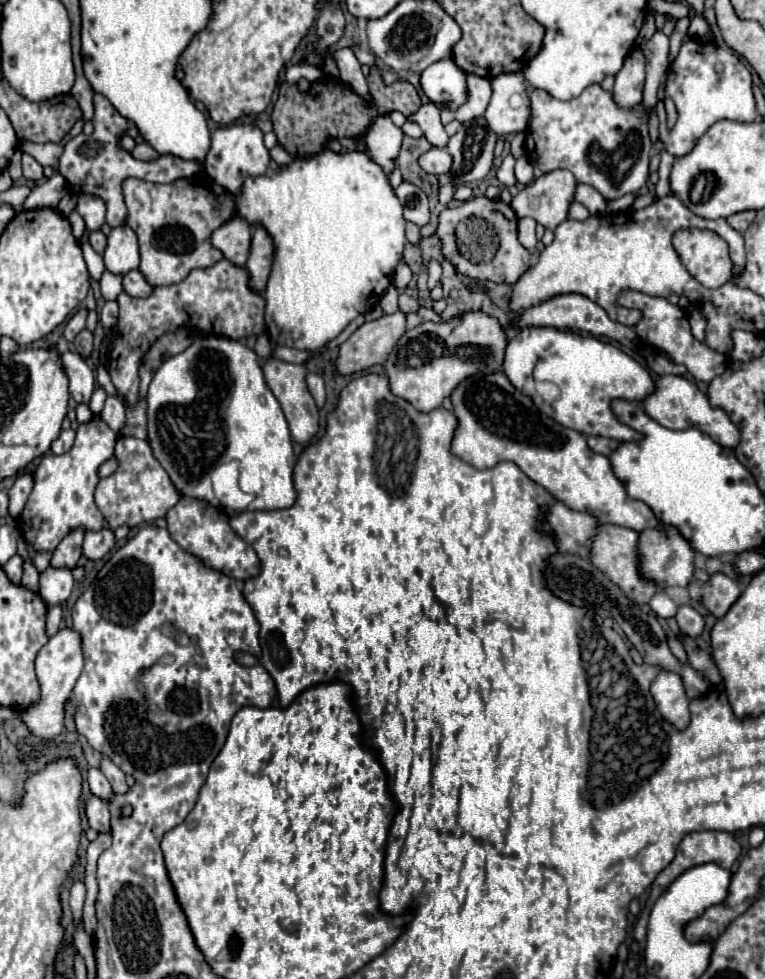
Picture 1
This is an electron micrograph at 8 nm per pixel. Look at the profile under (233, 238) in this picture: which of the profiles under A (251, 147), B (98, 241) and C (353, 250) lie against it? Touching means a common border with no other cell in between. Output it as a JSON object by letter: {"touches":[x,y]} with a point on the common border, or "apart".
{"A":"apart","B":"apart","C":{"touches":[245,218]}}

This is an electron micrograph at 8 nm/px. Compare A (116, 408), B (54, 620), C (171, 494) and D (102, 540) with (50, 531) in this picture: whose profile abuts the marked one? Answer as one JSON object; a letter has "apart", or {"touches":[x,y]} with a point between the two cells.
{"A":{"touches":[108,426]},"B":"apart","C":{"touches":[96,504]},"D":{"touches":[95,530]}}

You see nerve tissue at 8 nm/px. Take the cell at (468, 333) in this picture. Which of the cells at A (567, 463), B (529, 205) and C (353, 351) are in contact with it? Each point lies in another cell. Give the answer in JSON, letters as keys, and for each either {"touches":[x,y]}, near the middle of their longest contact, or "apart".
{"A":{"touches":[473,375]},"B":"apart","C":{"touches":[393,347]}}

